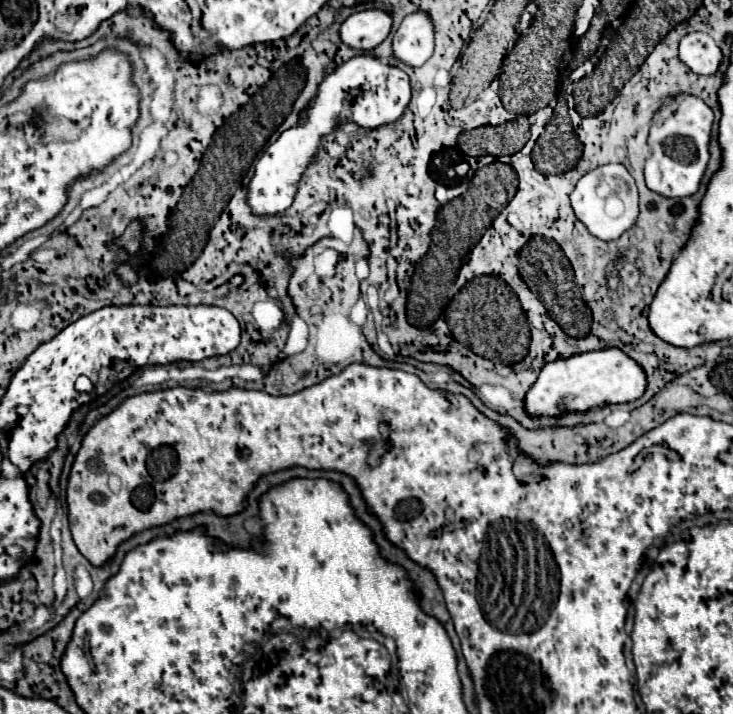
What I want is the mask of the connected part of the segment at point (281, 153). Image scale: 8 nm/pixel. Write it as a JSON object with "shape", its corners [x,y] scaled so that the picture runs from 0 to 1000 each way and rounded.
{"shape":[[[503,76],[484,78],[476,87],[446,104],[432,120],[432,134],[413,151],[408,171],[389,182],[367,207],[359,213],[348,232],[348,244],[337,258],[337,289],[345,303],[378,303],[397,291],[405,261],[416,238],[430,227],[438,196],[452,188],[462,174],[482,171],[492,179],[517,179],[544,168],[553,148],[558,146],[561,123],[558,106],[517,81]]]}

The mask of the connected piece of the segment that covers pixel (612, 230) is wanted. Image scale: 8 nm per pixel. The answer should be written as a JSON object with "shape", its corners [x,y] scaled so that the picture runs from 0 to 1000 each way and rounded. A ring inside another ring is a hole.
{"shape":[[[825,230],[793,246],[779,269],[779,291],[790,311],[801,317],[801,322],[825,339],[844,336],[858,319],[864,319],[872,303],[872,272],[864,246],[850,230]]]}

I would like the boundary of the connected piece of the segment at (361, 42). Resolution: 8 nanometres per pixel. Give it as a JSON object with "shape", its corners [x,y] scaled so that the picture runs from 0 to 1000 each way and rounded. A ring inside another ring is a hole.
{"shape":[[[498,14],[479,20],[462,39],[468,62],[484,70],[509,70],[533,42],[533,22],[520,14]]]}

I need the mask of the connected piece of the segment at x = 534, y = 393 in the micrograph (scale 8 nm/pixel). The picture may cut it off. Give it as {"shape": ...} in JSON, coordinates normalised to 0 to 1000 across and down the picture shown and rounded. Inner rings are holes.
{"shape":[[[831,487],[825,493],[795,493],[779,499],[776,504],[757,504],[744,510],[733,535],[722,543],[716,555],[716,577],[724,585],[765,585],[776,577],[801,577],[812,571],[825,571],[831,566],[853,566],[877,555],[883,541],[880,521],[858,504],[844,487]]]}

